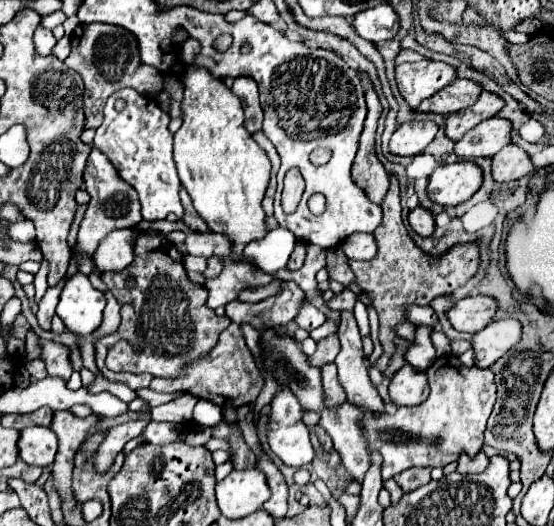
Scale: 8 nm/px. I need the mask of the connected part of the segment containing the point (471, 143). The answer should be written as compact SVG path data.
M491 117L473 127L471 131L467 131L463 139L455 143L453 153L463 159L493 157L509 143L511 143L511 123L507 119Z

